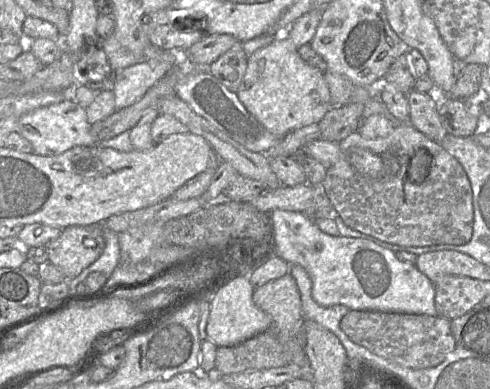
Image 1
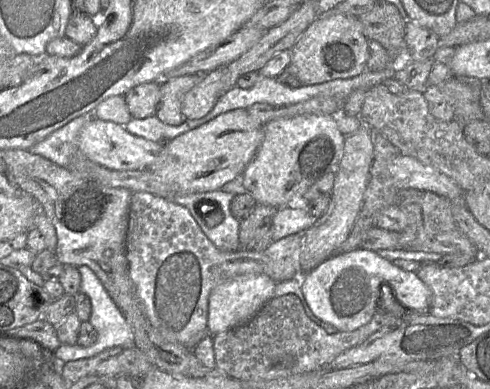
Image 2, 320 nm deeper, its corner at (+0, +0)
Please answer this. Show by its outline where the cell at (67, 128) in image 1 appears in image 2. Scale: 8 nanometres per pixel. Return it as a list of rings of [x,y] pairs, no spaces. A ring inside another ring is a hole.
[[[93,118],[82,128],[78,146],[91,161],[112,170],[145,170],[160,156],[165,143],[146,140],[129,133],[124,126]]]

